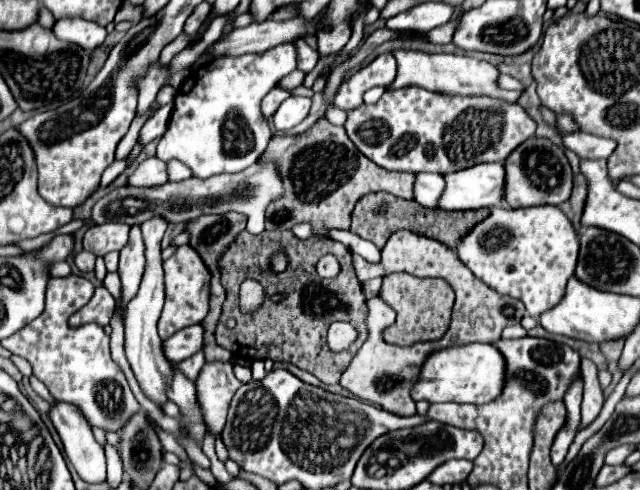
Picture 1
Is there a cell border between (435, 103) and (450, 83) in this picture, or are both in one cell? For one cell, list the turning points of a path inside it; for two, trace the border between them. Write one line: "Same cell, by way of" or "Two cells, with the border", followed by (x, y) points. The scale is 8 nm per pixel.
Two cells, with the border (387, 91), (407, 87), (420, 87), (430, 92), (448, 96), (487, 96), (488, 98), (498, 99), (505, 103), (517, 103)

